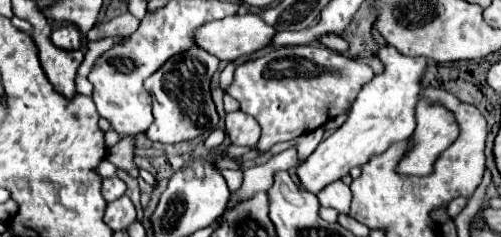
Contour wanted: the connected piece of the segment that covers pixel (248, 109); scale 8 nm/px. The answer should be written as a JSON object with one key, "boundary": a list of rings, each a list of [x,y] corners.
{"boundary":[[[295,45],[269,49],[267,53],[237,65],[235,79],[227,93],[239,101],[241,111],[255,117],[261,125],[259,155],[273,145],[293,141],[295,137],[315,131],[329,119],[347,109],[365,83],[373,79],[369,65],[351,61],[337,51],[321,45]]]}

